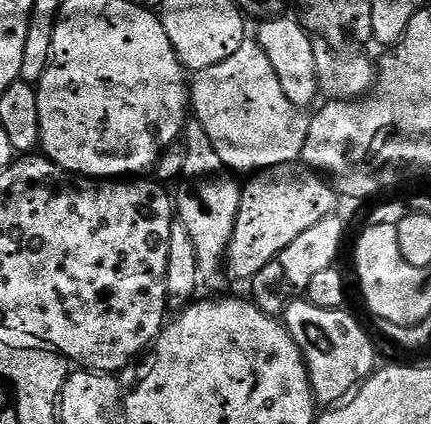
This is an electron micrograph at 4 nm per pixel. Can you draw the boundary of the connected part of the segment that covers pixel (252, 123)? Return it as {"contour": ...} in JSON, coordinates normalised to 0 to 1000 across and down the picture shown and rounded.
{"contour":[[[596,99],[561,104],[557,118],[548,118],[548,127],[538,127],[538,137],[520,137],[520,146],[501,146],[501,156],[483,156],[483,165],[457,172],[439,200],[436,236],[445,248],[448,281],[459,283],[464,297],[473,297],[473,316],[483,316],[483,325],[492,335],[501,363],[510,363],[510,382],[520,382],[520,392],[536,408],[580,406],[571,410],[596,410],[615,406],[622,396],[650,392],[652,387],[680,387],[698,370],[701,356],[705,354],[705,335],[715,325],[719,274],[703,257],[677,250],[677,241],[668,241],[668,229],[661,226],[657,208],[650,205],[650,191],[640,186],[640,165],[631,165],[631,146],[622,146],[622,127],[613,127],[613,118]]]}

